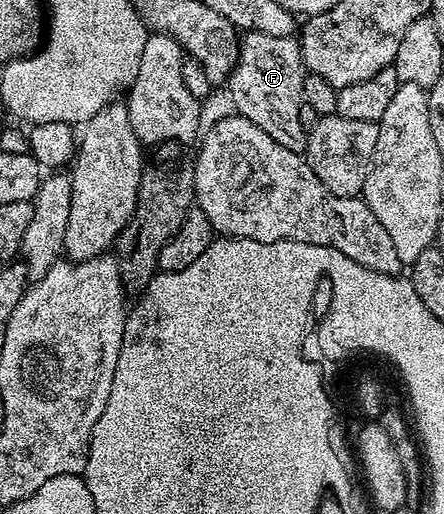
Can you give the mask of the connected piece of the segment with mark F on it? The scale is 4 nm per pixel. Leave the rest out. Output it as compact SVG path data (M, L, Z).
M247 32L242 35L241 49L239 52L239 65L231 71L229 87L231 86L231 102L234 113L243 118L253 120L257 128L269 132L281 148L289 148L293 152L303 154L307 149L308 127L301 124L300 109L303 100L303 76L305 67L303 65L303 51L300 43L294 37L269 36L268 34L257 34Z

